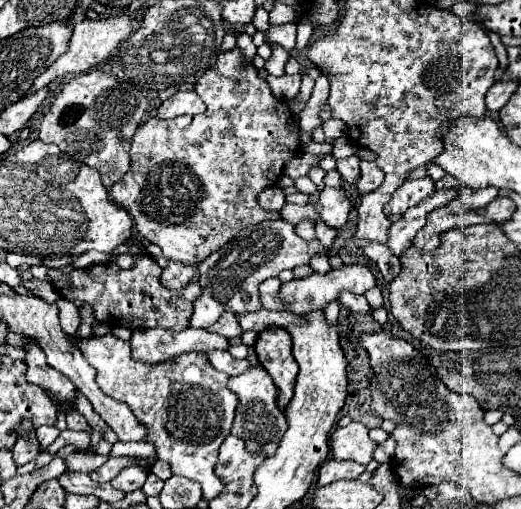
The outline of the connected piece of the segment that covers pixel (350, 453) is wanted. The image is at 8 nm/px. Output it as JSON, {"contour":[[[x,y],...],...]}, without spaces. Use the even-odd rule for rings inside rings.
{"contour":[[[349,423],[347,427],[337,427],[331,435],[333,457],[367,465],[373,459],[373,451],[377,447],[367,433],[369,429],[361,423]]]}

